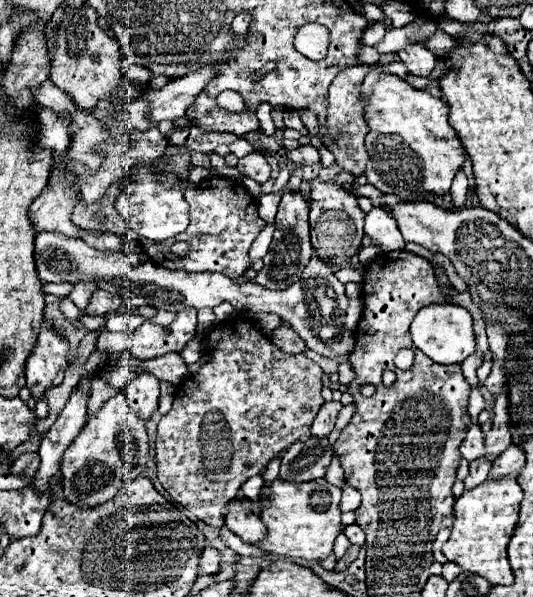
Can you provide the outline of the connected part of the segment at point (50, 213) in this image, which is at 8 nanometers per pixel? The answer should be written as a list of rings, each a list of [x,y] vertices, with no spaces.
[[[54,167],[48,187],[30,205],[28,217],[30,217],[30,223],[32,223],[36,233],[48,231],[48,227],[50,227],[50,231],[54,229],[54,231],[60,231],[68,237],[78,237],[80,229],[74,227],[74,223],[70,221],[72,207],[76,203],[78,185],[68,187],[66,185],[66,173],[68,171]]]

